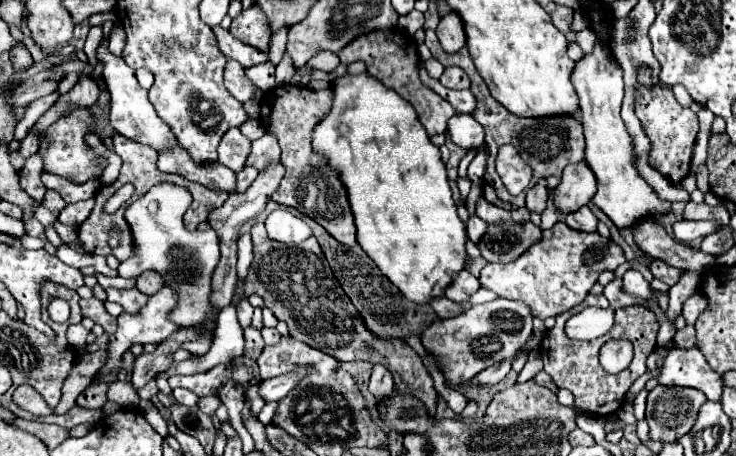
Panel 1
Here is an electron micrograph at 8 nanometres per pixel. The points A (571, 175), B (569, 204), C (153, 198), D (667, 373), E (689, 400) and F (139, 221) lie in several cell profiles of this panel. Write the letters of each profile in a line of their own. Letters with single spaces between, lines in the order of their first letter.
A B
C F
D
E

